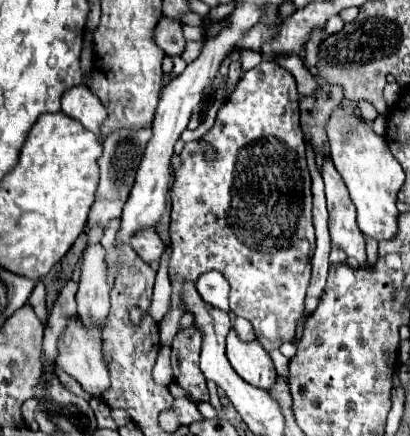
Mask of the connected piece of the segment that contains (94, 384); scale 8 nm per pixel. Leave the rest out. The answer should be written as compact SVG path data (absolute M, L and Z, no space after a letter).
M72 319L60 335L56 365L74 377L94 397L108 387L108 369L102 361L100 331L88 331L80 319Z

